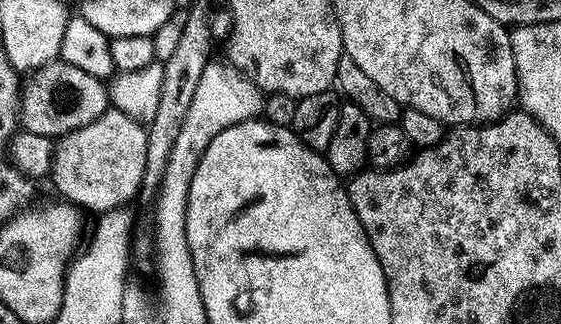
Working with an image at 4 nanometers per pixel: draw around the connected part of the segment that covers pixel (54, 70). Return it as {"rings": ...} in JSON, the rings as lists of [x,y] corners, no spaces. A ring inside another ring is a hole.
{"rings":[[[53,60],[44,63],[30,76],[20,86],[20,126],[25,133],[53,139],[94,122],[110,106],[107,83],[96,76],[88,76],[88,72],[67,62]]]}

